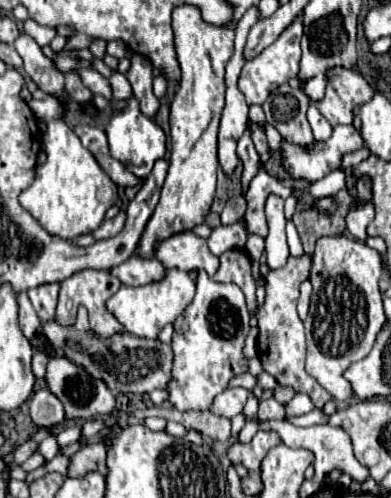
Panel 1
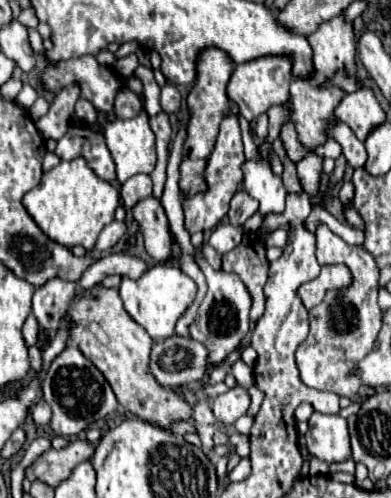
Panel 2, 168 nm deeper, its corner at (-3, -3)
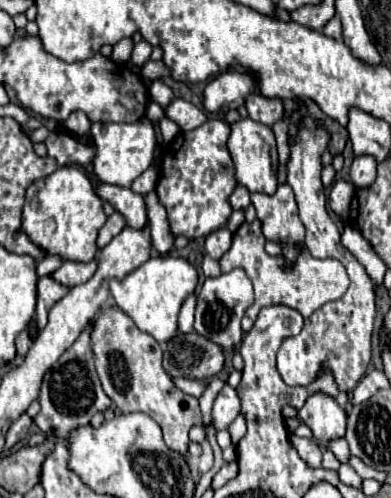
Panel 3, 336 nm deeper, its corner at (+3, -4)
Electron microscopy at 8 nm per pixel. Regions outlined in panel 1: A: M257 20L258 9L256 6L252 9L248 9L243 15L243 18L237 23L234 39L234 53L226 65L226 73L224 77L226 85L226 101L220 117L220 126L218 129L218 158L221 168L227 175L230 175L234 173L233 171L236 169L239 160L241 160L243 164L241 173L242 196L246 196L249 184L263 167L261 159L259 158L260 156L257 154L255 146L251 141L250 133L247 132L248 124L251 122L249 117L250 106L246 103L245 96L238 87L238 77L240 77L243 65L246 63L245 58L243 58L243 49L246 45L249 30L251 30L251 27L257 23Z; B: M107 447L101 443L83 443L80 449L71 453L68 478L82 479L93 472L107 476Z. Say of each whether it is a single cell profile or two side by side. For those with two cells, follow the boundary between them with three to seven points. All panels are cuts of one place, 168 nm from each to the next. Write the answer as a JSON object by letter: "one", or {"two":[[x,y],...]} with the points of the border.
{"A":{"two":[[246,130],[237,139],[235,146],[238,160]]},"B":"one"}

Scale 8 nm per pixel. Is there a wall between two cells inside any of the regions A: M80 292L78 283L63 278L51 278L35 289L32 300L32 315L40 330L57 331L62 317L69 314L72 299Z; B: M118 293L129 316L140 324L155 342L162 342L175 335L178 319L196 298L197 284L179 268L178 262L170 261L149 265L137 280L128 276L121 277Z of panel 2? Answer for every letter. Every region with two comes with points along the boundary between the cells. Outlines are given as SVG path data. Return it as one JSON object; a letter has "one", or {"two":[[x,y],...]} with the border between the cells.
{"A":"one","B":"one"}

